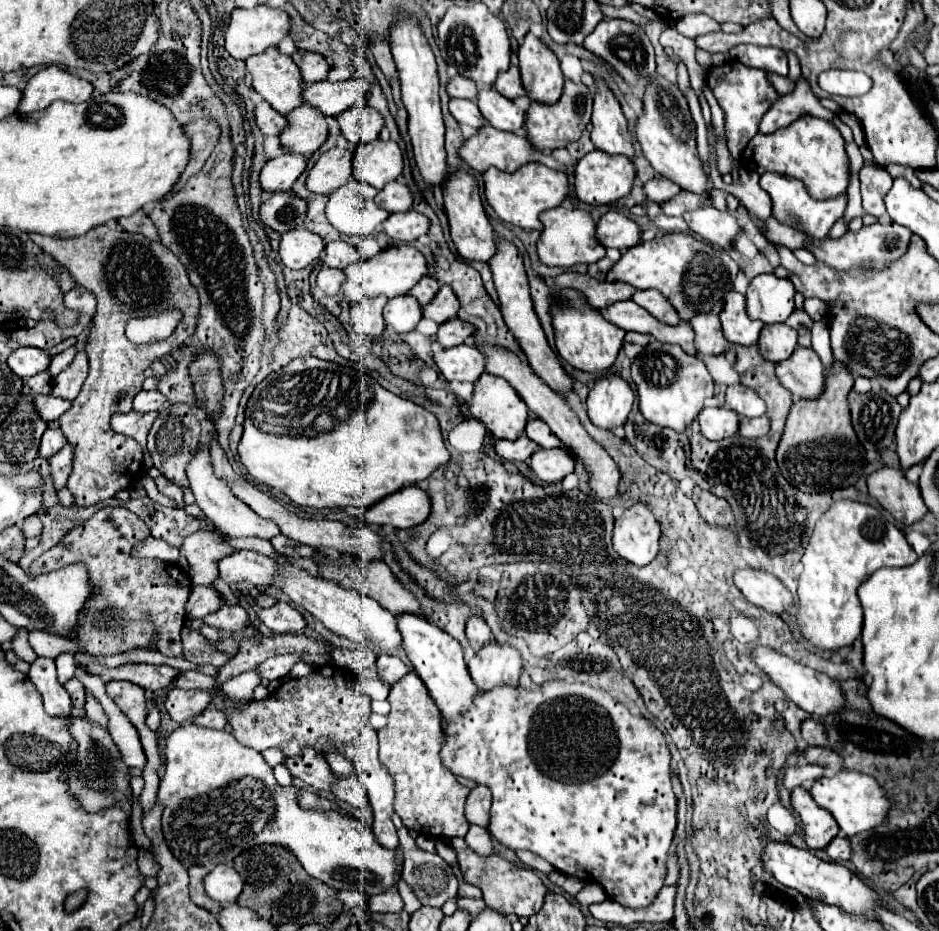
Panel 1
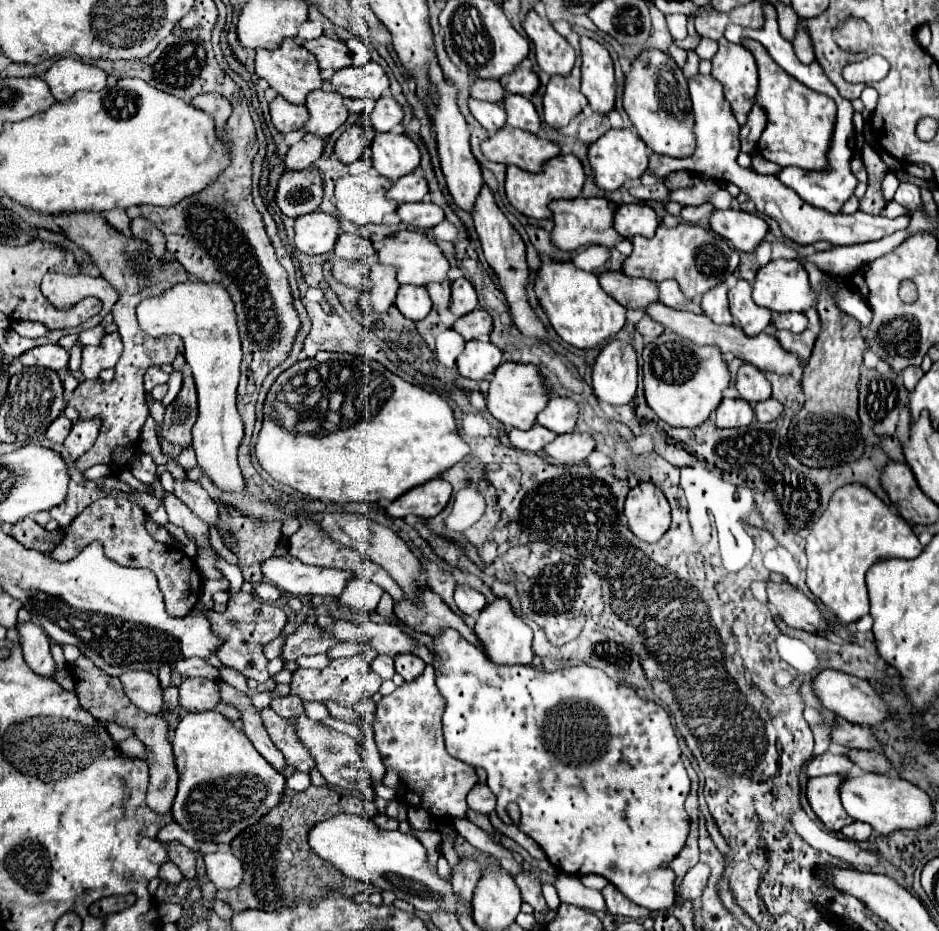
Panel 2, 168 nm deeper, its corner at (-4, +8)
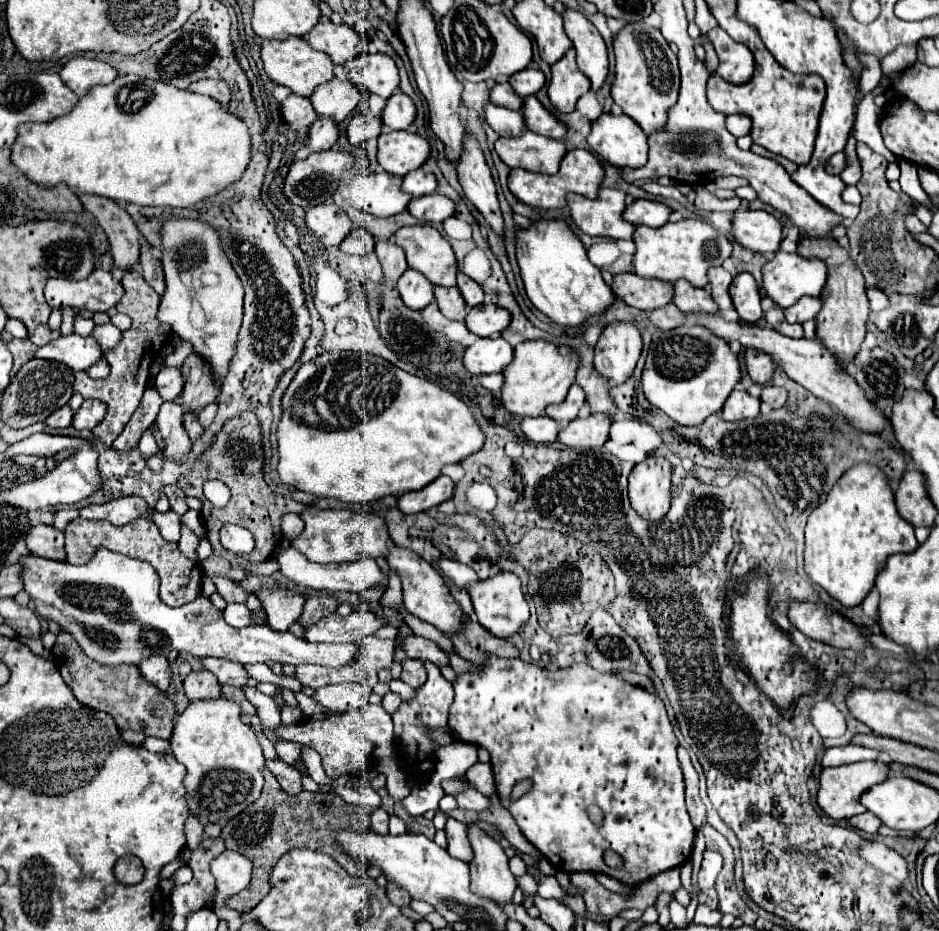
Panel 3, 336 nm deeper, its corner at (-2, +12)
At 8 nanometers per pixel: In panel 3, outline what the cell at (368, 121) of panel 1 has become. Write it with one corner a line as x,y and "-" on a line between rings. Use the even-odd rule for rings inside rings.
398,90
386,100
386,106
380,118
382,118
382,124
386,124
392,130
408,130
416,118
414,102

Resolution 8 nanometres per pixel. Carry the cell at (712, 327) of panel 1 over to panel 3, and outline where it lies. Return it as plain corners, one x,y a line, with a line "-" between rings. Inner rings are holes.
722,266
710,268
708,270
708,280
710,280
710,284
708,284
710,286
710,296
718,304
718,310
720,312
730,310
732,308
732,298
728,294
728,286
732,282
730,272
726,272

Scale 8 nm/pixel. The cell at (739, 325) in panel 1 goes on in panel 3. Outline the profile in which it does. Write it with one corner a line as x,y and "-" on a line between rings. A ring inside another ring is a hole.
748,272
734,276
730,296
732,296
734,308
736,308
742,322
754,324
762,318
764,312
760,308
760,292
756,286
756,280

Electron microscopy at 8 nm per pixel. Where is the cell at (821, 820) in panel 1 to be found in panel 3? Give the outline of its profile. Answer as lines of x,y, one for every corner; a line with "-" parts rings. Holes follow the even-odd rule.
880,760
844,764
844,766
836,766
836,768
824,768
820,772
820,788
818,788
818,798
816,798
818,806
826,812
826,816
830,816
834,820
848,820
856,814
862,814
866,810
860,804
860,794
866,792
876,782
882,782
888,776
888,772
890,772
890,766
880,762

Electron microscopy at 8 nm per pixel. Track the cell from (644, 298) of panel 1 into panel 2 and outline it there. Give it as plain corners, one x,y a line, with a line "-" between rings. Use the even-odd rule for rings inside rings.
664,280
658,284
660,288
660,302
674,308
674,310
688,310
688,312
694,312
694,314
702,314
702,308
698,302
686,298
682,292
680,292
680,286
676,280

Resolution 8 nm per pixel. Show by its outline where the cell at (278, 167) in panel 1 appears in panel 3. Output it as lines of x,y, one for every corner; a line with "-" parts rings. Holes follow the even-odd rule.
318,118
308,130
308,150
322,152
330,150
338,140
338,126
330,118

